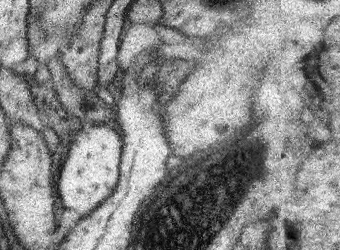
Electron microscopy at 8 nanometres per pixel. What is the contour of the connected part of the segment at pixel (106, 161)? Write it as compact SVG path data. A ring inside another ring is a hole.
M83 124L82 130L69 146L57 182L63 208L73 209L81 216L89 215L113 193L119 179L120 138L114 125Z

